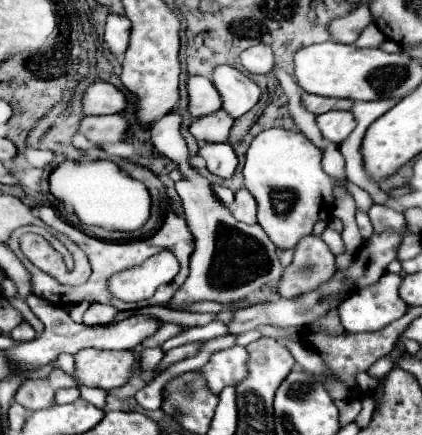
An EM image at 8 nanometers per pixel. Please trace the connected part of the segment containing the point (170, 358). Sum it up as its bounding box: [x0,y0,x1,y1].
[157,344,201,368]

